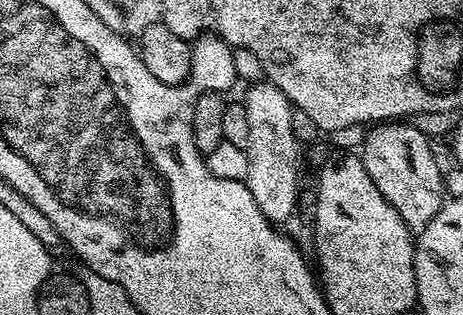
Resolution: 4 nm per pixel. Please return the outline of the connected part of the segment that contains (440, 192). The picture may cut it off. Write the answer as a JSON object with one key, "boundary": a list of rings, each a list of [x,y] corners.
{"boundary":[[[404,121],[383,122],[370,132],[360,158],[367,174],[409,229],[419,231],[441,209],[446,200],[445,176],[430,149],[427,137],[415,124]]]}

